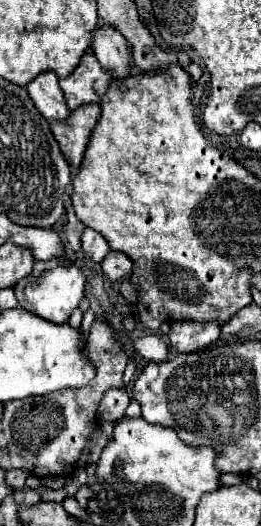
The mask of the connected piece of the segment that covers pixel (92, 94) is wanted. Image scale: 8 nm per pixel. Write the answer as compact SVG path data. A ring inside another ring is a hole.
M89 50L83 54L77 68L67 78L59 80L59 86L65 92L69 110L75 110L77 106L83 106L87 102L99 102L99 96L105 94L109 80L111 72L103 70L95 54Z

